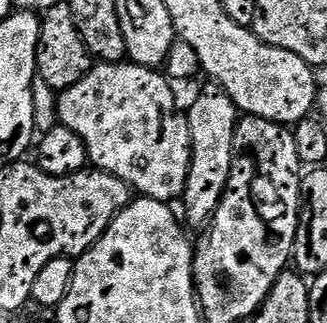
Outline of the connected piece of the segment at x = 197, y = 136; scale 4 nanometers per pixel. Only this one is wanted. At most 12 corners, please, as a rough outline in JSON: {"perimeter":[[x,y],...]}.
{"perimeter":[[224,91],[186,108],[186,222],[203,229],[227,188],[241,112]]}

